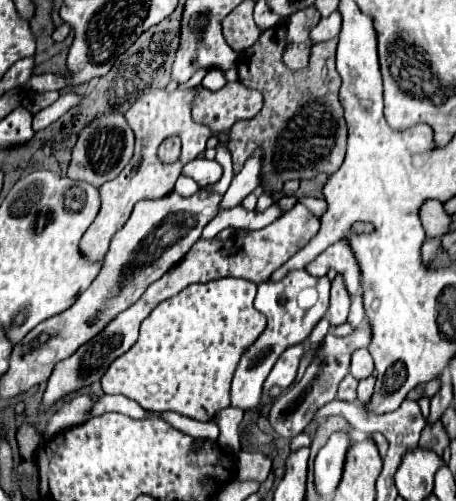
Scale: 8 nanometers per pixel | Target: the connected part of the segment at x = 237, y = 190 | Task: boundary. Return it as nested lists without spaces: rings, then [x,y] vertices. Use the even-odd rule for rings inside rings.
[[[257,150],[243,166],[239,174],[235,174],[229,190],[223,194],[223,200],[219,204],[219,210],[235,208],[243,202],[247,194],[251,194],[259,186],[259,170],[261,170],[261,152]]]

